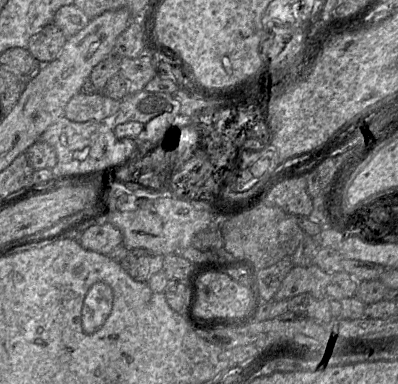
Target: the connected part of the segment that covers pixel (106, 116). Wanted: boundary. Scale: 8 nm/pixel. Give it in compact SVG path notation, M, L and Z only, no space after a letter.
M101 92L87 95L78 93L66 105L64 116L72 122L111 121L120 109L121 100L114 100Z

